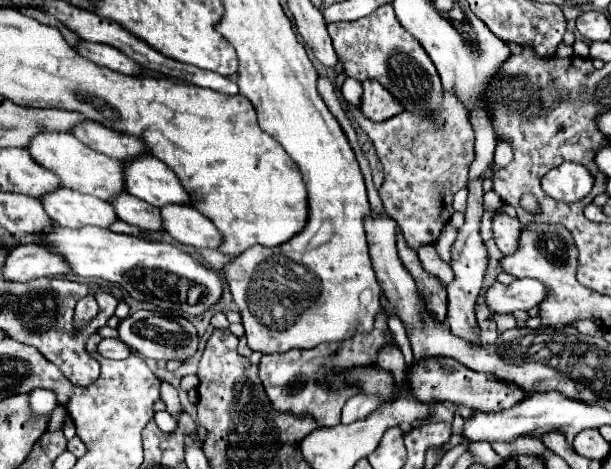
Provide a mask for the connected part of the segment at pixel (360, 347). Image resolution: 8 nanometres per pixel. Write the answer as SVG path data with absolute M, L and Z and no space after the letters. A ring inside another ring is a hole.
M386 314L376 316L376 326L368 334L354 334L342 342L324 342L312 350L290 350L284 354L264 354L258 366L258 376L262 380L264 392L272 406L280 412L292 412L296 416L310 414L318 420L324 420L324 426L332 426L340 422L340 410L344 402L356 394L356 390L344 390L344 394L328 394L324 386L316 386L316 378L320 378L318 370L326 370L328 366L370 366L376 364L376 352L380 346L390 340L384 338L386 330Z

